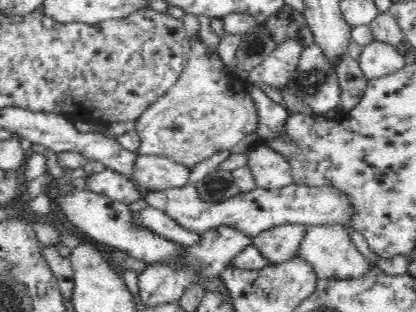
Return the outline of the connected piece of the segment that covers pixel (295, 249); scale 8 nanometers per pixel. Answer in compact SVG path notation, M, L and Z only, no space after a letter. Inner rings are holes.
M283 224L260 233L252 245L268 259L269 264L284 263L299 253L306 233L303 224Z

